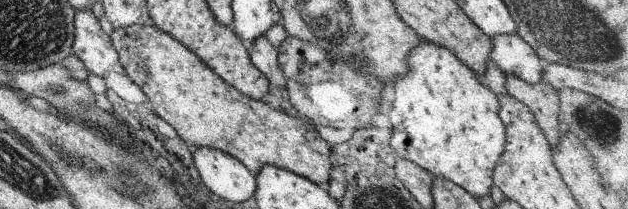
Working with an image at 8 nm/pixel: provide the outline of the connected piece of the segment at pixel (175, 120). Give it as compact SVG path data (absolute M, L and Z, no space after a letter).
M148 26L113 29L109 36L125 75L148 98L154 113L172 128L175 135L196 148L208 147L240 161L257 174L264 166L278 167L304 177L318 186L327 186L335 172L329 161L329 147L303 118L284 115L260 101L252 101L224 83L176 39Z

